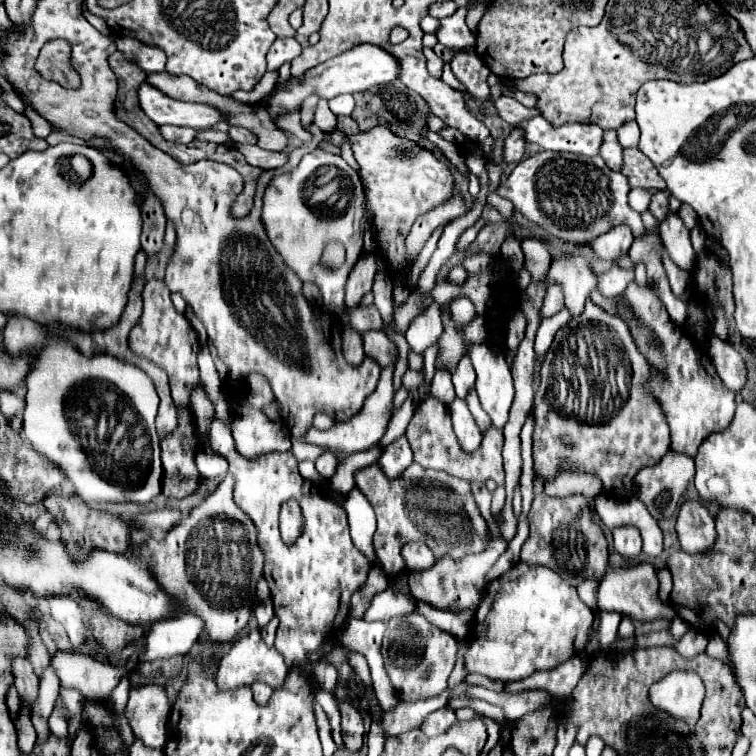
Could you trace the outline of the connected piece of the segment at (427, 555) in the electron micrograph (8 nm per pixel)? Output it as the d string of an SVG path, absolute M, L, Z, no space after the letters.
M415 542L415 544L405 544L403 548L403 558L407 562L407 568L413 570L425 570L435 562L435 556L431 552L431 548L423 542Z

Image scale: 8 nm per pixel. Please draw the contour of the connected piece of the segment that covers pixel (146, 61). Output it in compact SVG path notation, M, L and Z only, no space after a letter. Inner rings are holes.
M117 36L115 44L117 44L117 50L125 56L125 60L143 68L143 72L145 72L145 66L151 66L153 72L165 70L165 52L161 48L145 44L131 36L125 36L125 38Z

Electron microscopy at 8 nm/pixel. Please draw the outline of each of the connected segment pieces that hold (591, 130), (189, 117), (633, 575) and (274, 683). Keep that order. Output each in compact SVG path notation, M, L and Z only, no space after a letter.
M535 116L527 120L527 124L521 124L521 128L525 130L527 142L533 142L543 150L595 156L603 142L603 130L597 124L567 122L563 126L553 126L543 116Z
M147 82L139 86L137 96L139 96L141 110L159 126L175 124L175 126L191 126L195 130L201 130L201 128L211 128L219 122L215 110L207 108L205 104L173 100Z
M641 562L631 568L611 568L609 566L601 582L625 582L625 584L599 584L599 608L601 610L617 612L621 616L629 616L641 622L651 622L657 618L665 618L665 620L675 618L675 610L657 598L659 582L655 578L655 568L647 562Z
M253 630L247 636L239 638L223 656L217 672L217 684L219 688L227 688L227 690L235 690L239 686L251 686L253 682L265 682L271 688L281 688L287 678L287 672L289 668L283 666L283 656L275 648L267 648L259 630Z

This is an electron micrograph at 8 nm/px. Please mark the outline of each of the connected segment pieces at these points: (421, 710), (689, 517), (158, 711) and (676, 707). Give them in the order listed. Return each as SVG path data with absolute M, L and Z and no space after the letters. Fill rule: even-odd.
M445 688L441 694L429 700L411 700L411 702L397 702L395 708L387 710L383 716L383 728L395 736L401 732L409 732L423 724L423 718L447 704L451 696L451 688Z
M687 500L677 518L677 534L681 548L687 554L709 552L715 544L715 520L699 500Z
M157 684L133 688L127 700L127 720L137 740L147 748L163 748L167 744L167 722L169 700L165 688Z
M672 671L649 688L651 704L675 718L685 720L691 730L699 720L703 696L705 686L701 678L687 671ZM681 674L683 678L679 678Z

